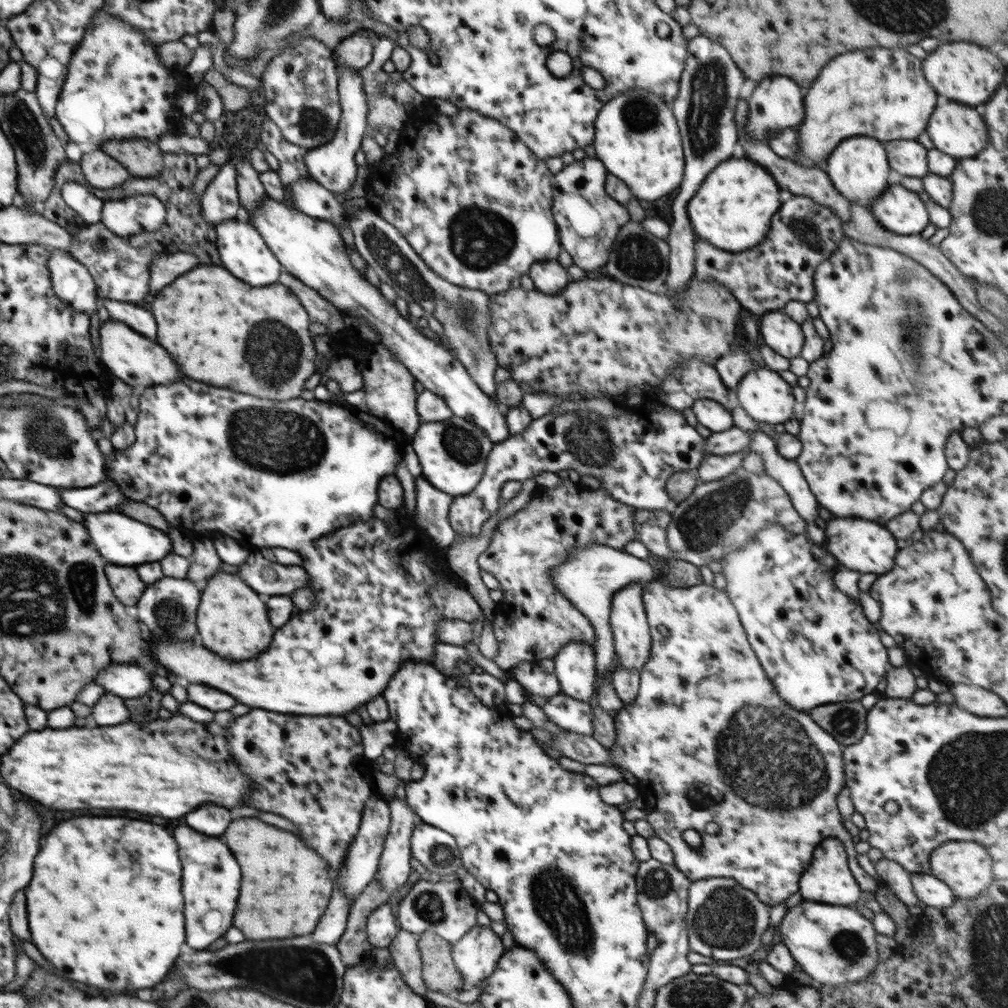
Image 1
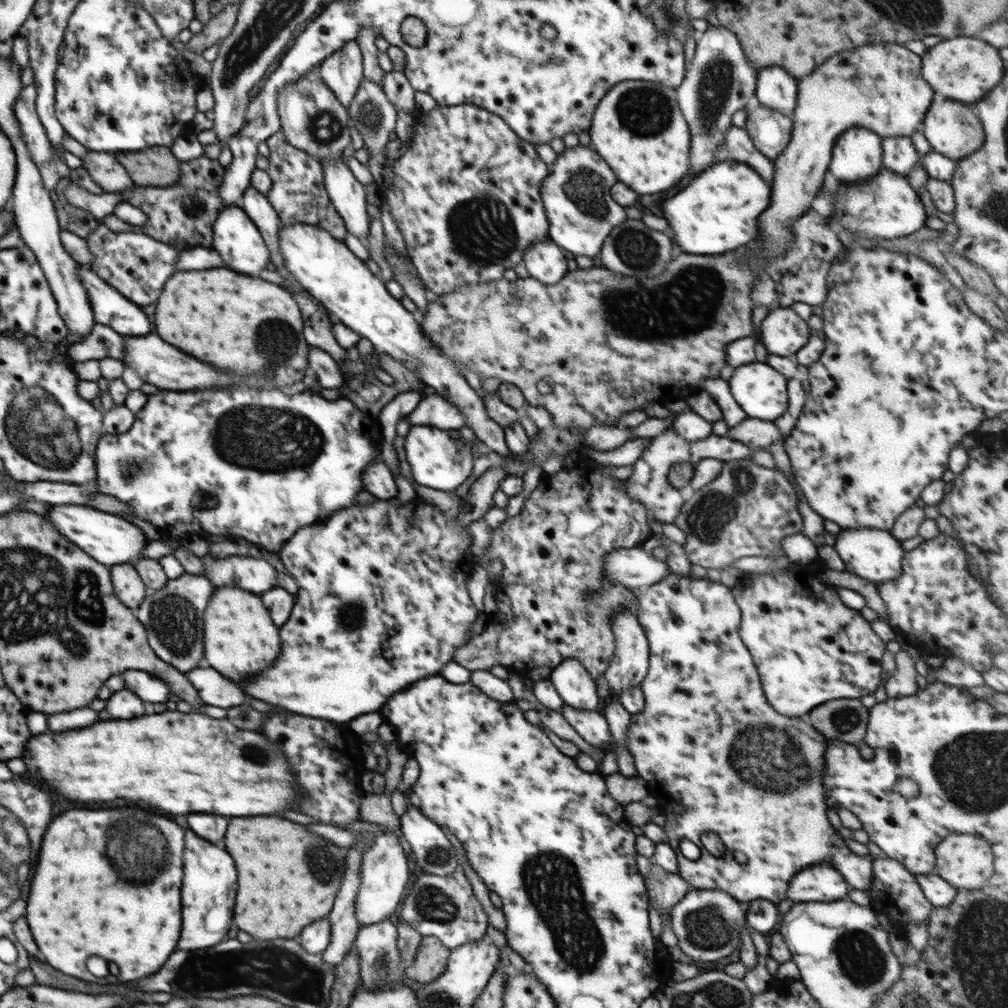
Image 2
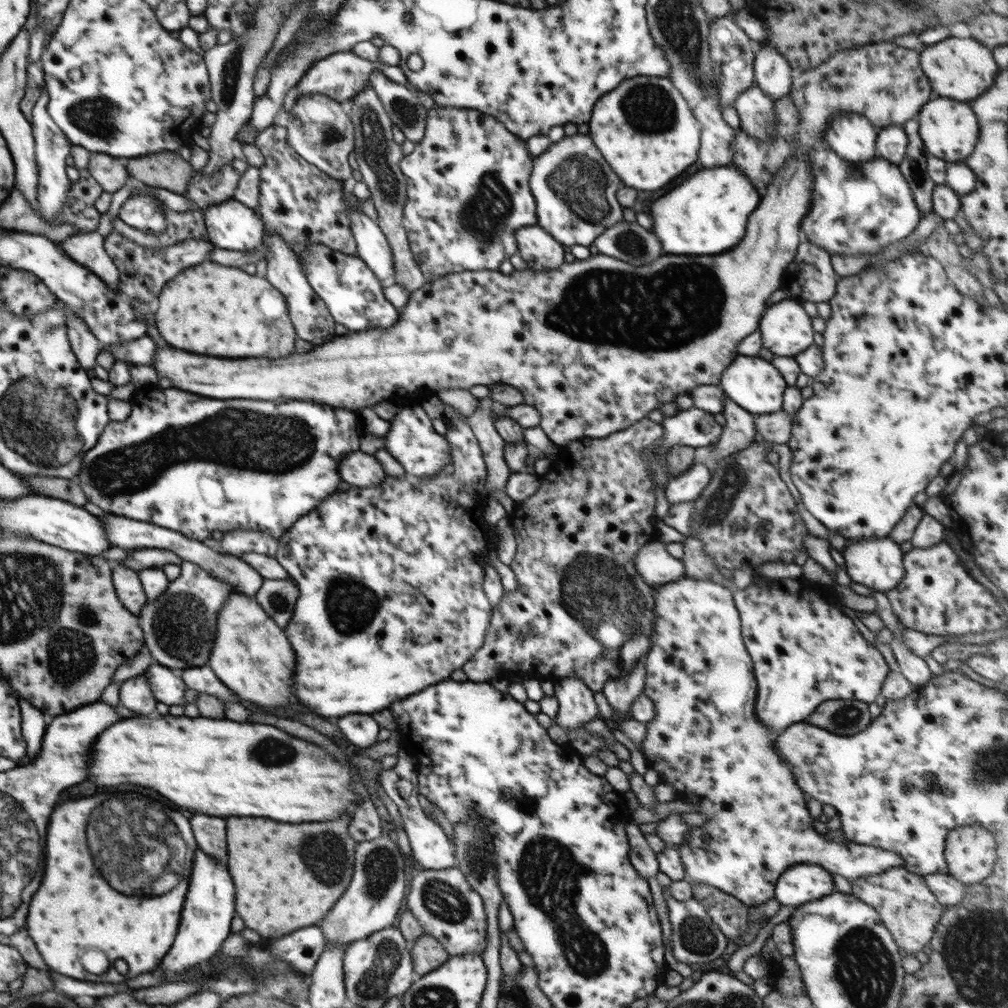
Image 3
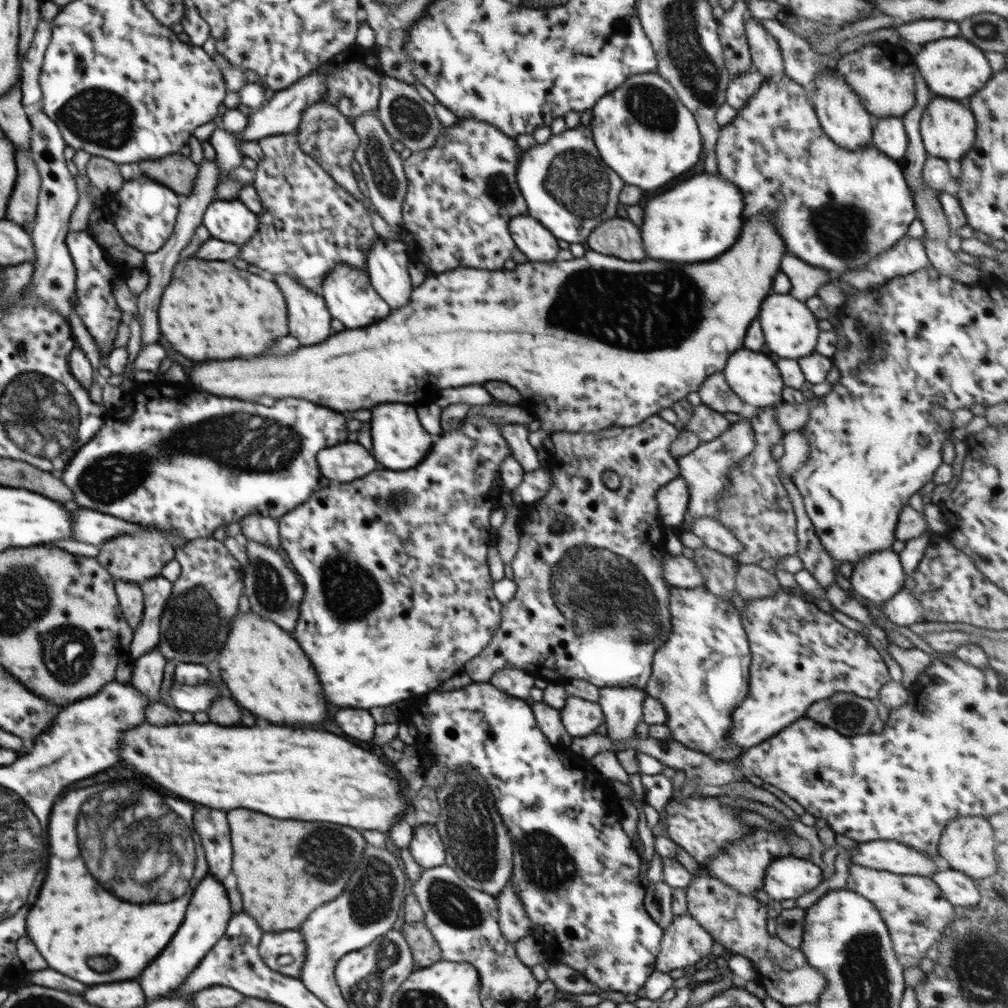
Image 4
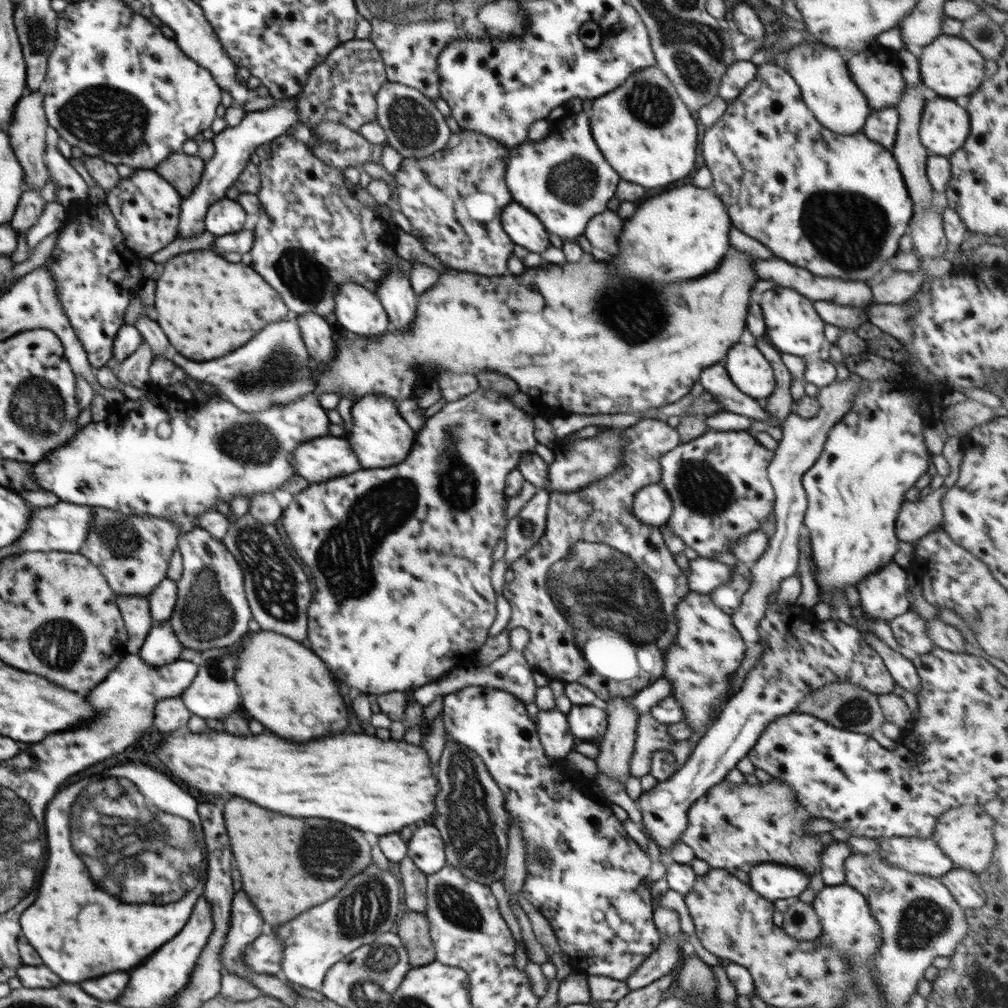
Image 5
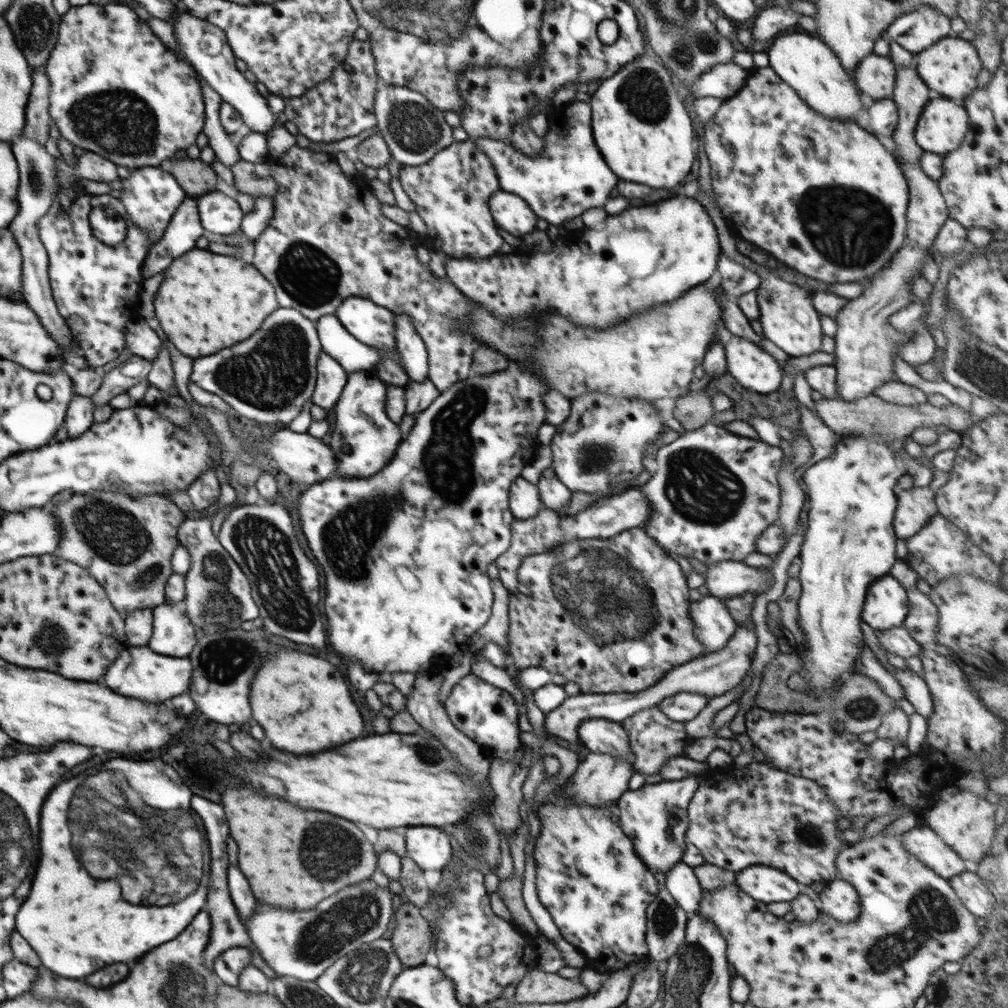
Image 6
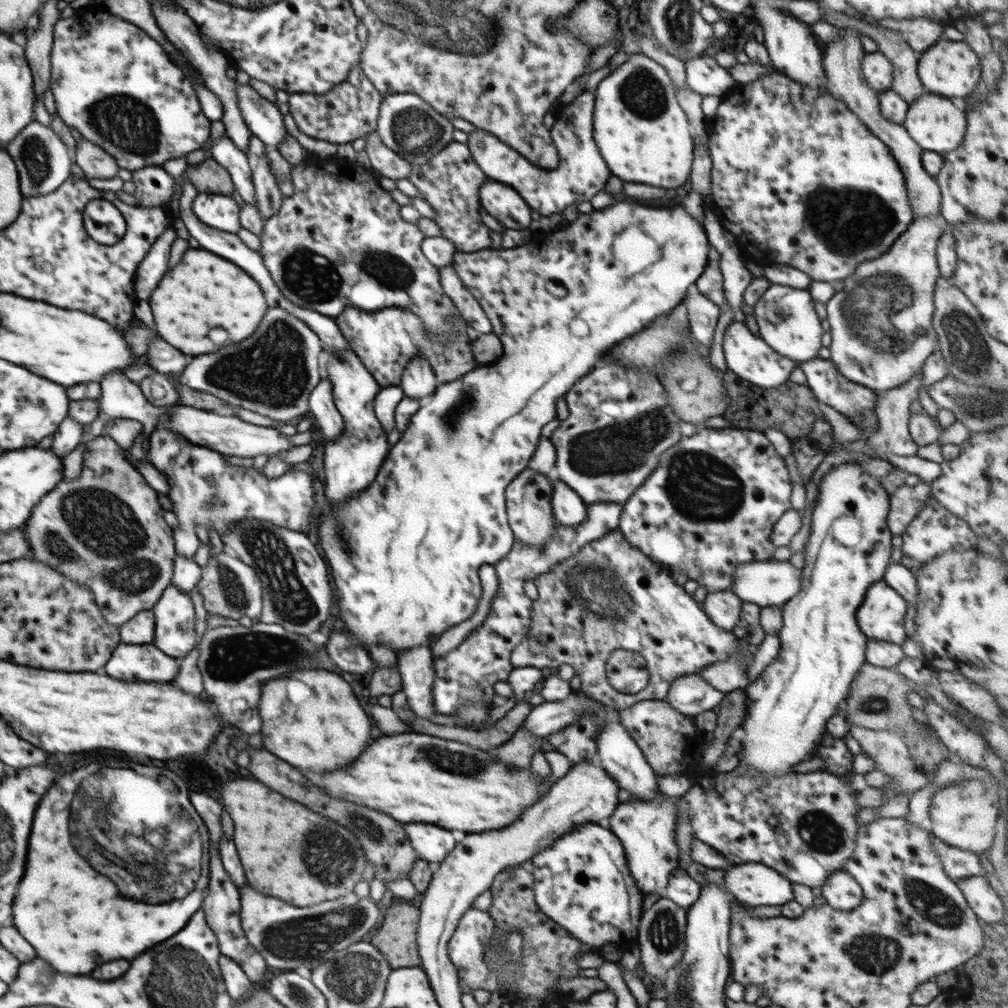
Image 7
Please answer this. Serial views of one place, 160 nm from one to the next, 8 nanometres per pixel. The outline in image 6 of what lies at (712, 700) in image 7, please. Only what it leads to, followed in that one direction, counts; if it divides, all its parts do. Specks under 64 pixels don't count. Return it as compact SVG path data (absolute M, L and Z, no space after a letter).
M679 692L664 698L659 706L668 719L684 723L693 720L709 704L710 699L696 692Z

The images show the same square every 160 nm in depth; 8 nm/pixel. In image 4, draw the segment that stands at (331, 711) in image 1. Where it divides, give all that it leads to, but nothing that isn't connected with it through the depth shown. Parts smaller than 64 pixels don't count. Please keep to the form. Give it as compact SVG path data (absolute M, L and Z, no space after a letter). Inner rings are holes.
M468 414L457 430L442 432L435 437L436 441L429 454L418 466L402 471L377 468L370 474L350 482L331 481L324 488L317 487L308 501L279 518L281 548L288 556L290 567L299 574L305 592L292 636L296 638L302 650L310 656L310 662L318 672L324 696L330 704L338 708L370 710L374 706L390 706L394 702L410 700L412 697L438 689L445 680L456 675L470 659L479 656L498 630L502 604L495 597L486 556L488 556L488 548L496 543L496 531L490 524L490 514L493 510L502 508L497 498L498 493L494 493L493 488L501 478L499 468L502 461L508 455L512 455L509 444L501 435L501 426L504 423L495 422L493 418L479 414ZM396 582L406 588L408 596L396 596Z

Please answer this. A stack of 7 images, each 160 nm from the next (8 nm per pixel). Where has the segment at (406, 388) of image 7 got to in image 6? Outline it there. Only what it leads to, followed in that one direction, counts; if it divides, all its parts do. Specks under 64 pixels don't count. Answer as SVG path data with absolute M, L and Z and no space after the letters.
M395 313L395 339L398 354L404 362L406 381L424 382L428 379L428 352L413 320L406 313Z

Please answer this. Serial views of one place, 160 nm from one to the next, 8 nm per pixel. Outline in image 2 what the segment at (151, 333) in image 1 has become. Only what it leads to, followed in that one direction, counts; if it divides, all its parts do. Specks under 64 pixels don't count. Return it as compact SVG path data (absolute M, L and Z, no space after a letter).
M79 266L78 278L88 292L96 323L109 326L124 337L146 336L152 332L152 324L144 311L108 285L93 269Z

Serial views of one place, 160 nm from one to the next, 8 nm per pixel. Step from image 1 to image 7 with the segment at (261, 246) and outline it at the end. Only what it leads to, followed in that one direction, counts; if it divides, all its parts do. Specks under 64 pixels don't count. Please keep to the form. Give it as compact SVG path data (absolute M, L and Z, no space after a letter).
M202 192L193 200L194 215L204 225L218 231L237 234L242 228L239 220L241 208L232 196Z

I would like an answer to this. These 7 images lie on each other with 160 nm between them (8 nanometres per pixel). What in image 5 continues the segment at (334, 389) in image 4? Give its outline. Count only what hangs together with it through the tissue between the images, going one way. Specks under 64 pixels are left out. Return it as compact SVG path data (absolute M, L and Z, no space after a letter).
M738 252L736 254L728 253L722 260L721 264L716 267L711 273L694 278L694 280L686 280L680 284L662 284L662 286L648 286L648 282L640 280L624 280L624 276L616 274L616 268L607 262L606 259L601 259L597 255L584 255L577 262L568 262L564 266L558 264L547 264L545 267L526 267L523 273L515 275L511 272L506 272L503 275L486 276L476 273L462 272L461 270L450 270L439 273L438 282L428 288L426 292L422 292L417 296L416 316L413 323L407 331L390 329L384 334L377 337L363 337L360 335L348 334L344 331L339 335L335 335L334 360L326 366L322 364L313 367L313 380L317 386L316 393L334 392L340 397L351 394L353 400L358 400L366 394L385 394L396 402L412 398L413 391L417 386L430 382L435 378L435 367L446 368L450 372L456 374L478 374L483 370L496 370L509 376L519 386L519 390L527 394L532 400L540 400L542 402L543 416L546 418L562 418L567 414L584 414L584 416L592 416L594 414L630 414L630 412L646 412L650 408L666 406L682 400L696 382L699 381L700 375L704 369L722 362L730 348L738 343L744 328L746 328L746 316L748 316L748 302L750 302L750 292L752 286L759 280L759 276L752 266L756 263L756 258L746 254L746 252Z

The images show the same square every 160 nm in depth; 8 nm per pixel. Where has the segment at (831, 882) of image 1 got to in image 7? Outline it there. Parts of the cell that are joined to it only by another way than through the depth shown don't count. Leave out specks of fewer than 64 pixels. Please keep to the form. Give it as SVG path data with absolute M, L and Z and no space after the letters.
M762 863L729 866L725 883L730 896L748 907L781 906L793 899L793 882Z

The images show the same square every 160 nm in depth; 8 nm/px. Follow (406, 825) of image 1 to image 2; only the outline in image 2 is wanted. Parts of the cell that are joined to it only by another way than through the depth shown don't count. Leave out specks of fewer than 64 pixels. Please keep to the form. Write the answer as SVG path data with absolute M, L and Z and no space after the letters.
M384 832L373 840L370 850L364 853L360 888L355 900L355 915L360 926L381 923L396 910L408 884L408 857L394 832Z

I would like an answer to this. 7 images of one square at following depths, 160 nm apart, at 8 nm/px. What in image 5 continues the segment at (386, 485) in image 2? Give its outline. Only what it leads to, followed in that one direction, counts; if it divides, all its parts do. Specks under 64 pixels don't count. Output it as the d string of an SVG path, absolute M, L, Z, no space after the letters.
M328 434L305 440L293 452L297 475L312 483L325 483L363 468L346 438Z

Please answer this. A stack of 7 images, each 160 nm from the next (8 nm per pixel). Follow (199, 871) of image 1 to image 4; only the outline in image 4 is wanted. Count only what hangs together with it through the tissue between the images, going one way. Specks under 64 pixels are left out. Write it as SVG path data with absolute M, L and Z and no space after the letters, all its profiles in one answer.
M208 872L194 889L184 920L180 923L172 942L140 976L140 986L146 998L156 998L170 990L176 990L200 964L206 953L224 936L231 916L230 900L222 882Z

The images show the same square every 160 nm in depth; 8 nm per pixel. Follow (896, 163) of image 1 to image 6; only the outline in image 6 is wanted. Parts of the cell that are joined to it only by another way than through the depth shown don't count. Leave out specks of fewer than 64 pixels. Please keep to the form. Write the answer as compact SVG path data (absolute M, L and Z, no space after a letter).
M891 98L876 99L867 103L864 119L861 121L870 132L892 137L899 121L896 103Z

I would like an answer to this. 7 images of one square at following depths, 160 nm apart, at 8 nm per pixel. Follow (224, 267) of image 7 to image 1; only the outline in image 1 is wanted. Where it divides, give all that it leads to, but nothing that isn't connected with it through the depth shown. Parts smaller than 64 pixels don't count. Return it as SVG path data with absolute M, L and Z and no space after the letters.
M198 266L178 276L178 280L166 286L151 304L152 314L158 322L158 344L162 344L162 348L170 352L178 368L194 380L218 388L232 388L236 392L250 392L260 398L292 400L302 394L304 382L314 374L317 352L308 330L308 313L298 298L280 283L250 288L224 268Z

